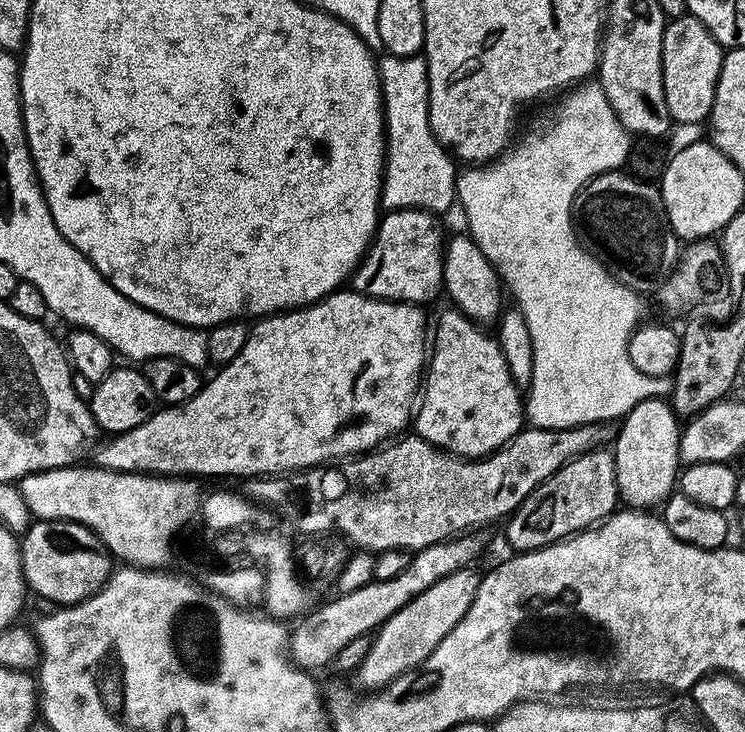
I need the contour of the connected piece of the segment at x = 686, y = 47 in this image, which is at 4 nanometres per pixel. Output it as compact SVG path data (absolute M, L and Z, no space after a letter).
M685 14L665 23L662 38L662 86L666 94L666 110L677 125L703 125L711 117L724 54L725 49L697 16Z

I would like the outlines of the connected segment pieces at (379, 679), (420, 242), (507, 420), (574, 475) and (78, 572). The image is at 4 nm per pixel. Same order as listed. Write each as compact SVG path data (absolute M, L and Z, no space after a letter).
M469 566L454 570L454 574L446 574L446 578L422 590L418 598L406 602L406 606L402 606L398 614L394 614L376 629L369 653L358 669L362 687L370 688L366 690L385 688L393 680L401 679L405 674L423 666L430 654L434 654L442 638L446 638L446 634L450 634L450 630L454 630L458 622L462 622L466 610L470 610L470 602L474 602L474 594L478 594L482 579L481 573L476 573L476 570Z
M402 208L394 209L392 211L385 211L381 215L380 223L376 225L376 234L372 238L372 243L368 246L368 251L364 253L359 264L356 265L351 277L350 284L355 291L361 292L364 296L372 296L375 300L394 300L401 304L419 304L421 306L427 305L427 300L432 300L436 295L441 295L444 287L444 245L446 243L446 236L440 233L440 224L435 215L426 209L422 208Z
M449 310L437 318L436 333L430 336L430 359L422 380L422 395L414 412L414 432L453 456L479 458L497 452L519 434L526 420L526 404L506 366L500 341L495 335L487 336L484 332L487 331L481 325L468 320L462 313Z
M607 447L595 448L586 454L576 456L568 461L550 478L542 483L525 498L515 512L507 517L503 525L504 536L508 539L511 551L516 554L536 552L539 548L545 548L556 544L560 540L567 540L569 536L575 536L605 520L617 511L620 491L616 485L616 458Z
M36 520L24 533L20 540L20 557L24 571L24 583L40 596L53 600L53 605L67 606L93 596L99 588L108 582L108 577L114 571L114 557L96 536L86 526L73 520Z

